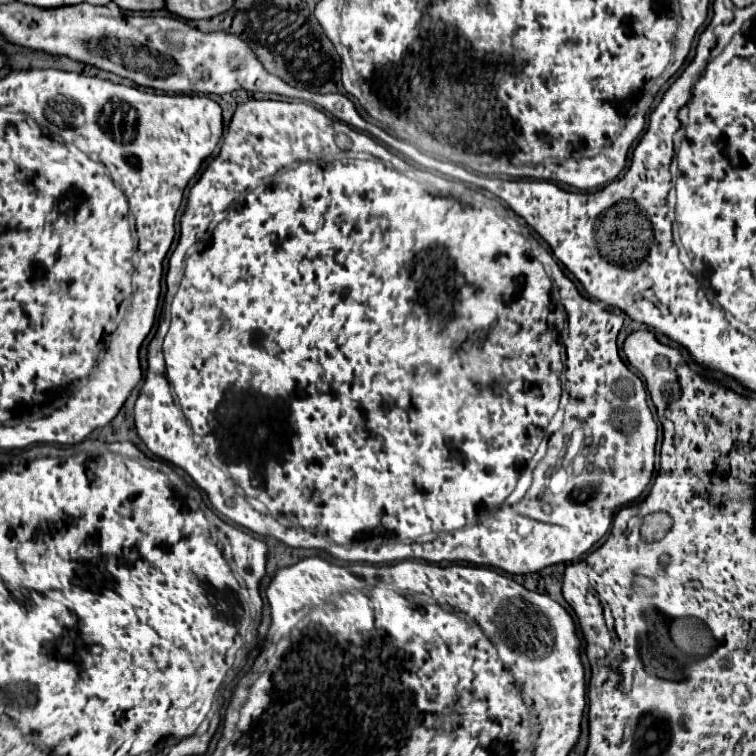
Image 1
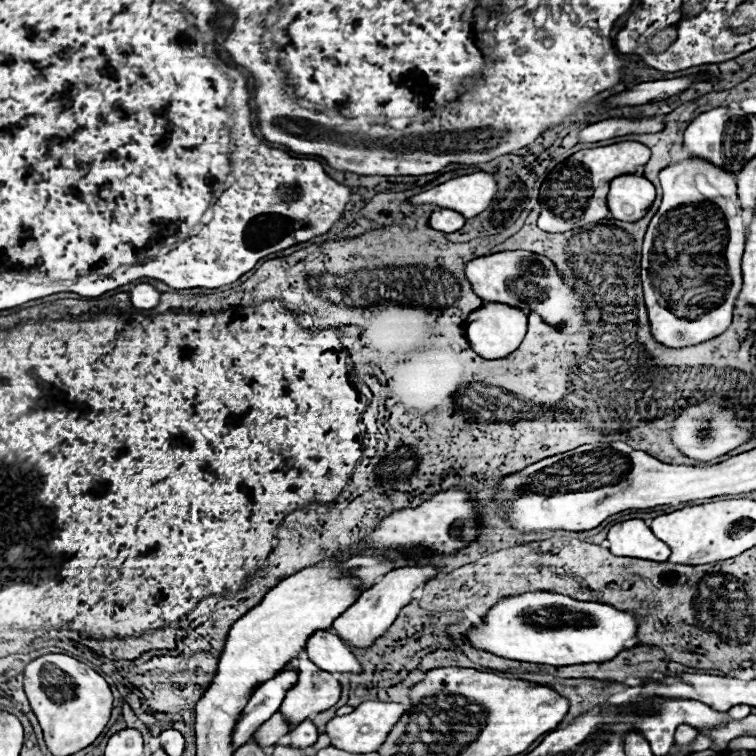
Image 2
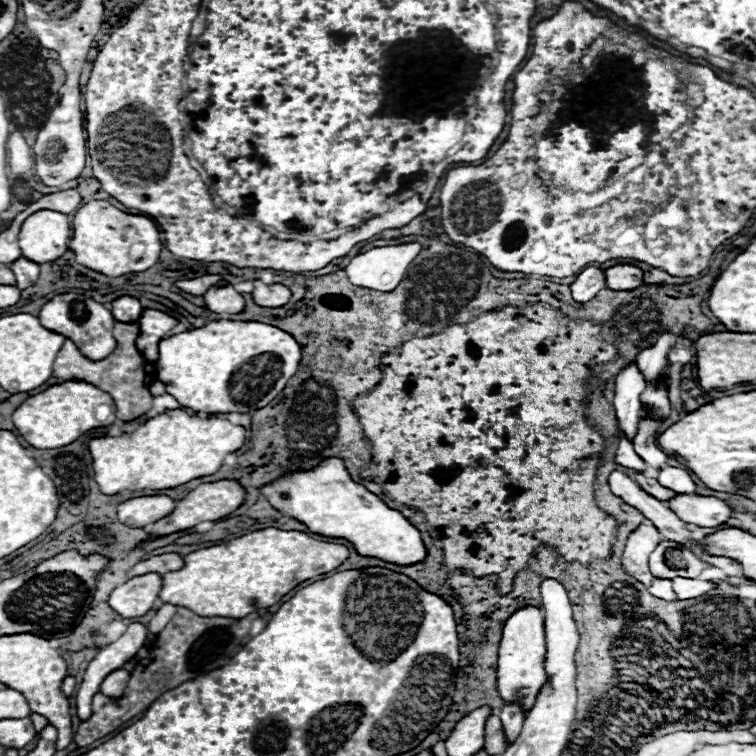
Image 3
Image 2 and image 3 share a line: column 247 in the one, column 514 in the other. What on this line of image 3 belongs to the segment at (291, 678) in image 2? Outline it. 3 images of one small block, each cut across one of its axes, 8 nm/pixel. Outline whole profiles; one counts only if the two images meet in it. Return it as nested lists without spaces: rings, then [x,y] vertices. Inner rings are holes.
[[[506,704],[502,710],[500,710],[500,720],[502,720],[502,728],[504,728],[504,736],[508,740],[508,744],[512,744],[520,732],[522,732],[522,722],[524,722],[524,714],[520,710],[518,704]]]

